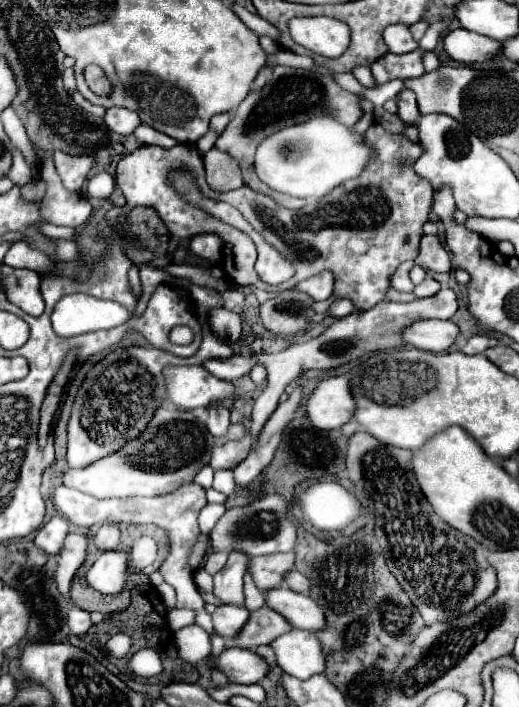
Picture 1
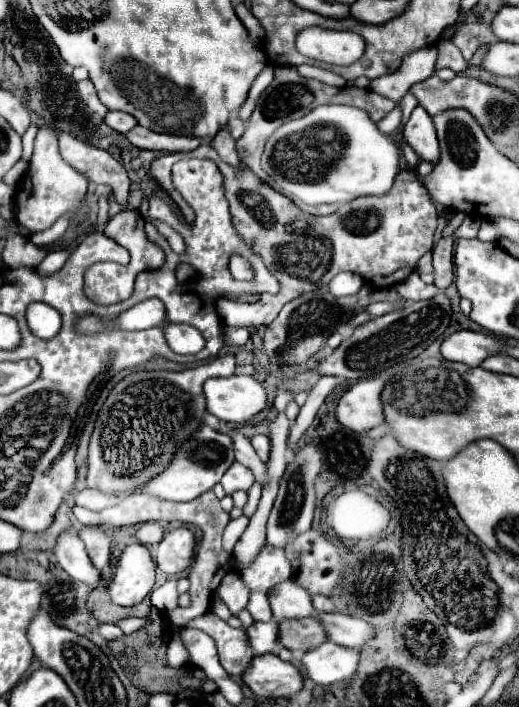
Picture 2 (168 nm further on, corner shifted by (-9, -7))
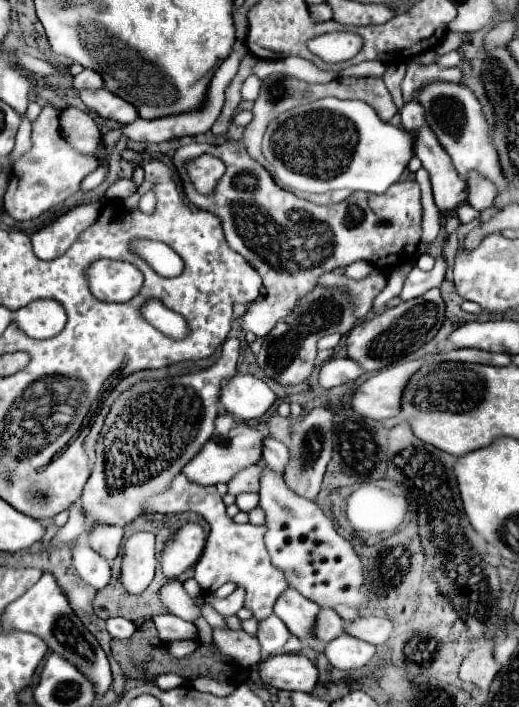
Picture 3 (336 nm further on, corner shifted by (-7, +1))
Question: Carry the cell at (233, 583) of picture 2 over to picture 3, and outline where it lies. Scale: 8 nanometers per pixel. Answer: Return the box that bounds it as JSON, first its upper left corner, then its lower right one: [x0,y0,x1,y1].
[204,586,246,618]

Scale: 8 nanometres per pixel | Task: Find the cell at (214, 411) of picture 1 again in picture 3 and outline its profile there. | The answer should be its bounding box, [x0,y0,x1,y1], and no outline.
[258,460,368,608]

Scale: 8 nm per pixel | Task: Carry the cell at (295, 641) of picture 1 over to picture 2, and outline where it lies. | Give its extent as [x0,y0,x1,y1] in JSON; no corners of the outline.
[302,642,360,686]

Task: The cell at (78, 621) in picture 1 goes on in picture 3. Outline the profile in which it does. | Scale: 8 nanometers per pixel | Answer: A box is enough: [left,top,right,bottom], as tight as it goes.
[106,618,136,638]

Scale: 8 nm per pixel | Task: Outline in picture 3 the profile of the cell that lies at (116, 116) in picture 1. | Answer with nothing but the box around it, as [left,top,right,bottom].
[78,88,138,124]

